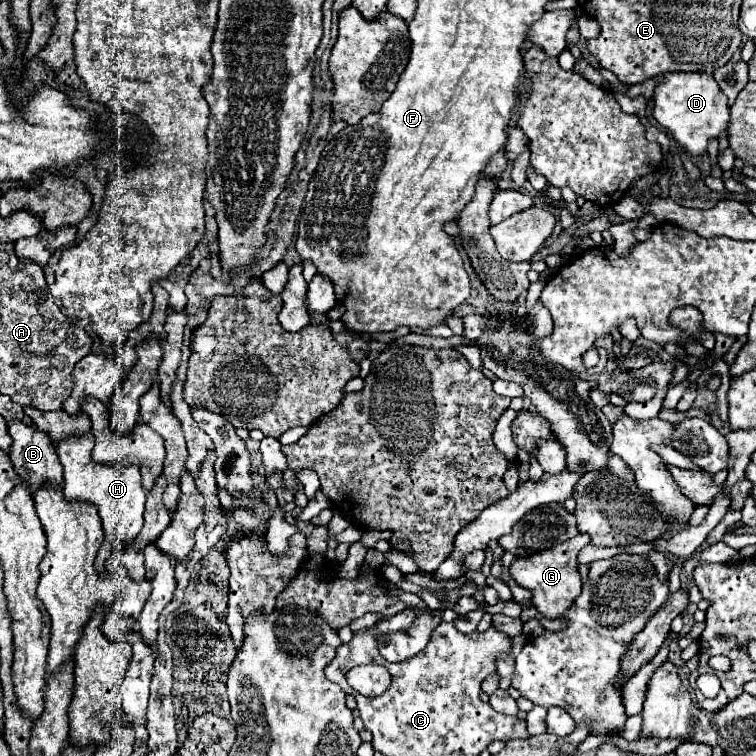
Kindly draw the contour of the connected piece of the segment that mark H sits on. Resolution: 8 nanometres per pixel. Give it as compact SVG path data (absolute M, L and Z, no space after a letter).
M91 432L81 436L67 436L59 442L57 454L65 470L65 484L63 492L67 500L83 500L89 504L95 504L99 510L99 518L103 524L105 540L97 552L95 568L97 572L105 574L105 562L113 554L113 544L129 544L133 538L137 538L141 526L143 526L143 506L145 506L145 488L141 484L139 466L115 466L115 464L97 464L91 458L91 450L95 446L95 438Z

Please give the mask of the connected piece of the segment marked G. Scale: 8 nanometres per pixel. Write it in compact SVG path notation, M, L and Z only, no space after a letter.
M577 534L575 538L555 544L547 550L535 552L531 556L523 556L517 558L511 566L509 572L515 578L515 582L527 590L531 590L533 594L533 606L545 614L547 618L559 618L563 614L563 610L567 610L567 606L571 606L571 602L579 596L581 590L581 576L577 572L577 554L583 546L589 544L591 538L587 538L587 534Z

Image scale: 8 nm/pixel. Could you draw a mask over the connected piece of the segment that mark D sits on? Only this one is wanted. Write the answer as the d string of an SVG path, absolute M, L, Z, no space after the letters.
M665 72L663 80L657 82L653 90L653 118L667 128L667 132L685 148L685 152L691 156L701 156L707 150L709 140L727 130L727 96L707 72Z

